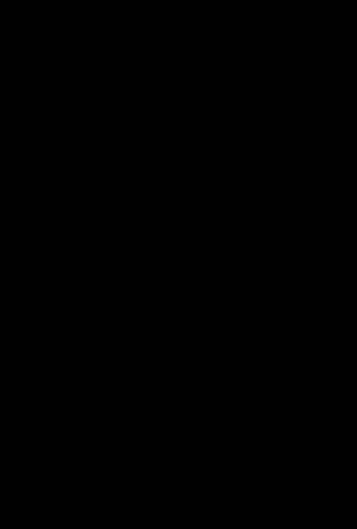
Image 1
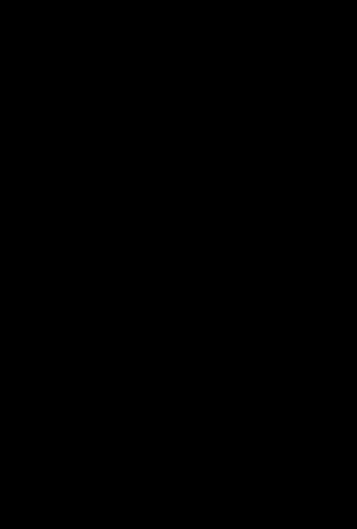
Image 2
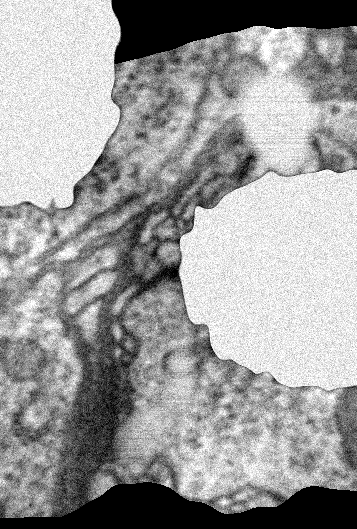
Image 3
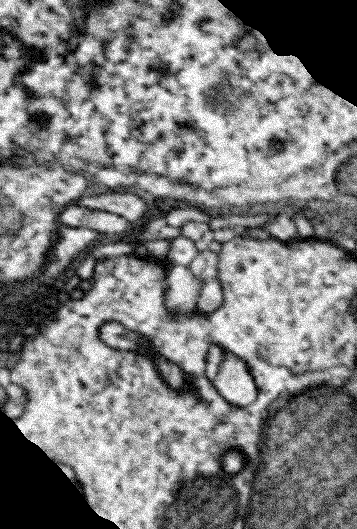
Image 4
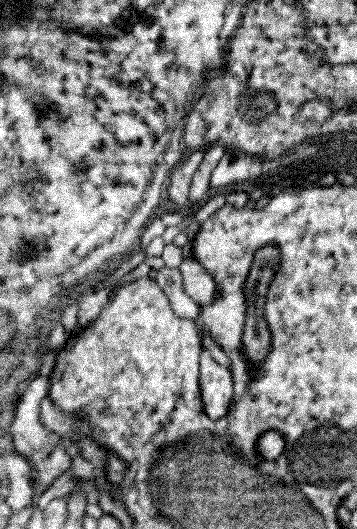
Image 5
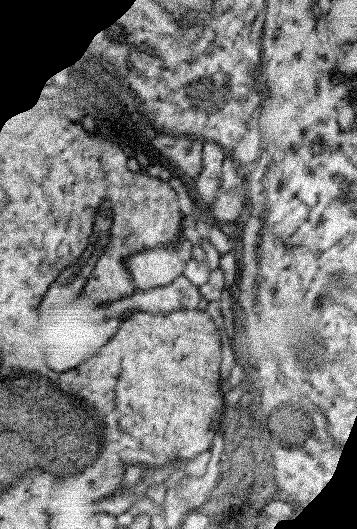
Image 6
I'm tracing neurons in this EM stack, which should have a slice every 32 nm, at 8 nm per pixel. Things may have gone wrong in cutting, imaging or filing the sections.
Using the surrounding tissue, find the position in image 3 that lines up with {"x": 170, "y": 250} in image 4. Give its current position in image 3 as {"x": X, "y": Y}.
{"x": 162, "y": 260}

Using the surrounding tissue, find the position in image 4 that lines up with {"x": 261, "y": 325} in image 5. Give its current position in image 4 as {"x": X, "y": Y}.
{"x": 161, "y": 371}

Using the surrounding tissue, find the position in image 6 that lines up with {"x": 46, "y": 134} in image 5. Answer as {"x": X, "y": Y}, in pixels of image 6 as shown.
{"x": 355, "y": 236}

